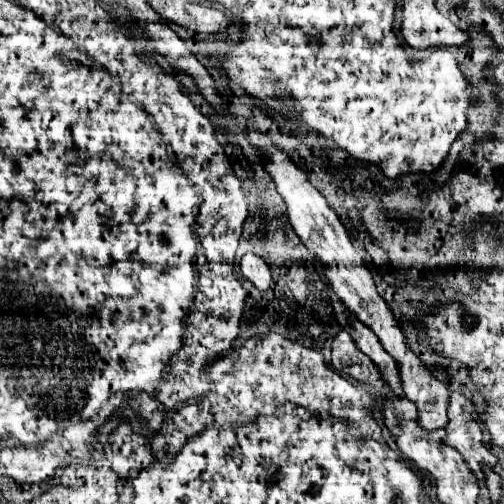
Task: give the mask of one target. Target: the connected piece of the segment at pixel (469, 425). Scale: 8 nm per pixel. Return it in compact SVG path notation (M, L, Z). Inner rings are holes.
M450 393L450 403L448 403L450 421L444 427L446 431L444 441L464 457L476 479L484 479L482 465L494 467L498 459L484 447L482 431L474 421L474 415L476 407L472 405L472 401L468 401L462 393Z

